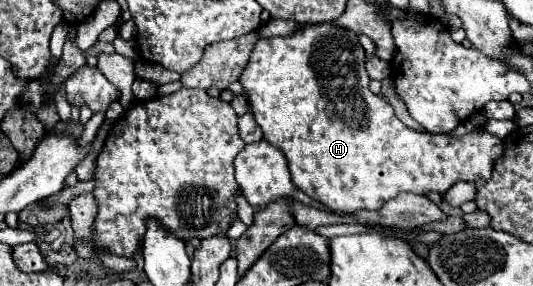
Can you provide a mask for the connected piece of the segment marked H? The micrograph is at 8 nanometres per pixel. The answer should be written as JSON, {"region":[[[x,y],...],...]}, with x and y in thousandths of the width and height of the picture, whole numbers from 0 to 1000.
{"region":[[[627,80],[570,87],[537,129],[488,136],[469,185],[450,290],[473,402],[480,395],[477,416],[495,486],[533,535],[552,647],[627,738],[664,745],[675,731],[713,731],[754,668],[773,668],[780,682],[818,668],[833,682],[859,633],[916,633],[923,626],[927,570],[946,542],[946,493],[908,451],[859,479],[762,444],[739,402],[732,360],[690,311],[687,185],[672,157],[672,122]]]}

